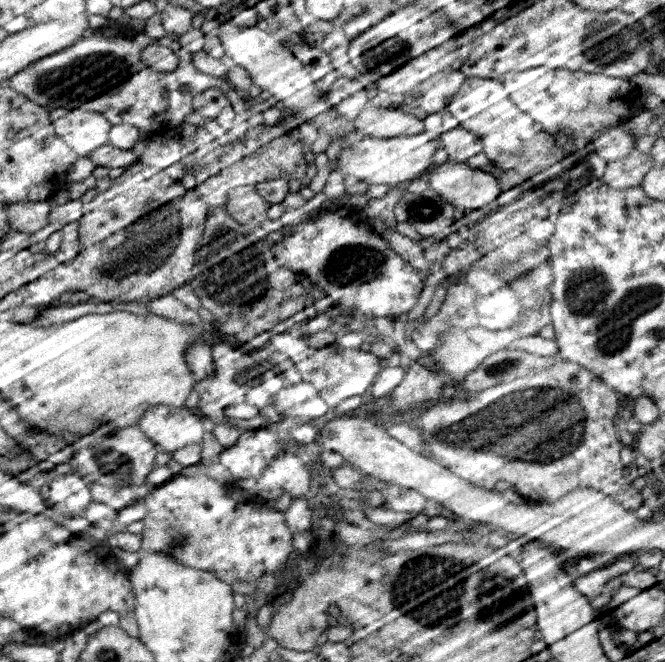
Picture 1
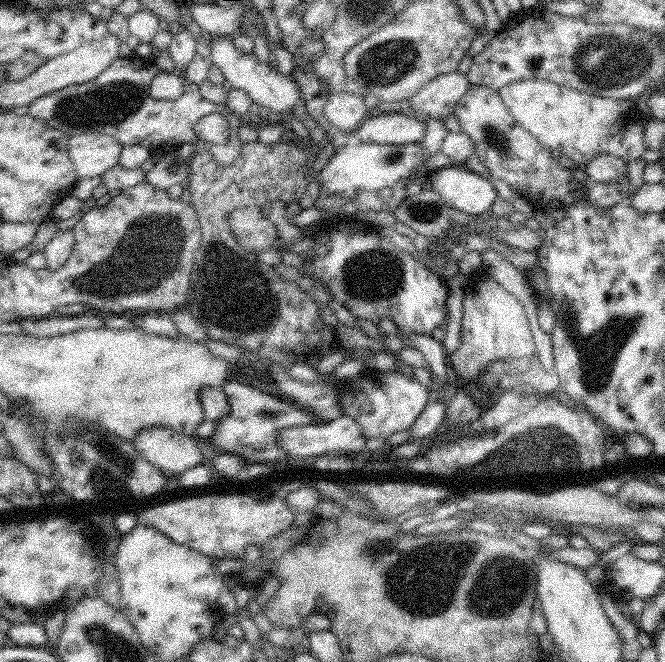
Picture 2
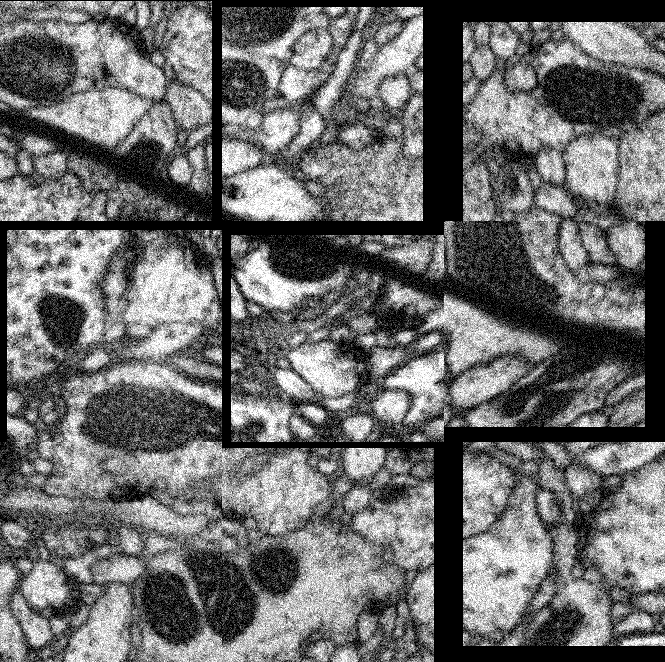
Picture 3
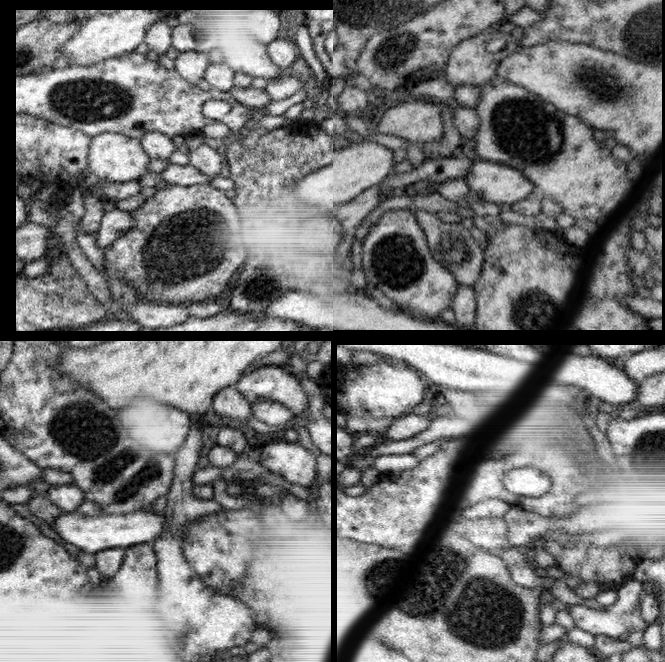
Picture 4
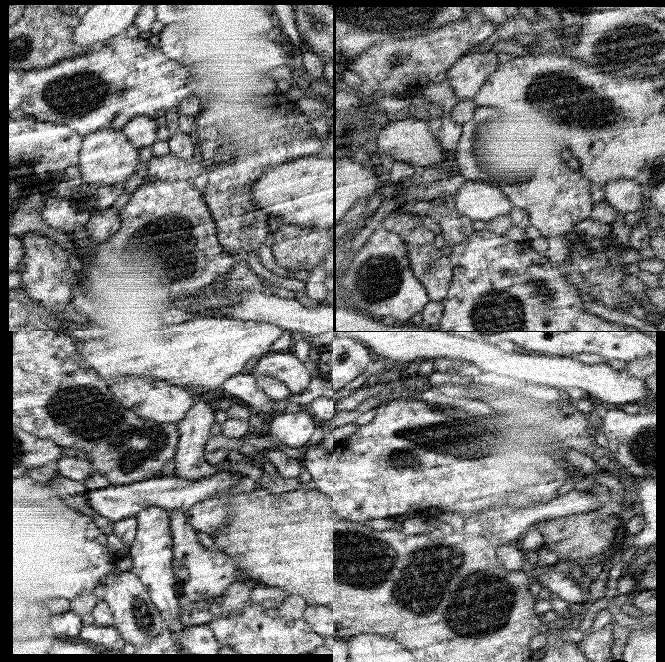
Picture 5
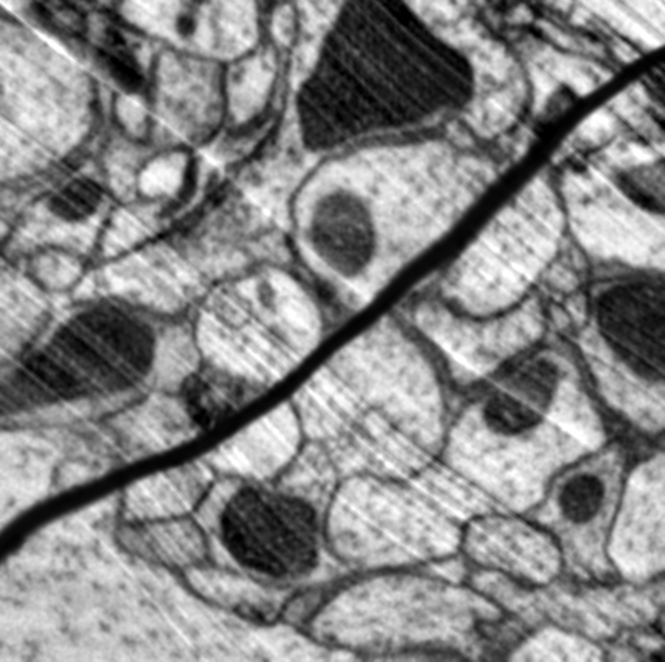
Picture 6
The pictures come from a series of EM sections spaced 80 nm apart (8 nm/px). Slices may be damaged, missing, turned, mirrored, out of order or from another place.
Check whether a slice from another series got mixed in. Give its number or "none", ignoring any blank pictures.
6

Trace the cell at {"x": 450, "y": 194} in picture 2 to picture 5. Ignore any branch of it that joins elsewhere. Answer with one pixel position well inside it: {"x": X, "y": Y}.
{"x": 481, "y": 201}

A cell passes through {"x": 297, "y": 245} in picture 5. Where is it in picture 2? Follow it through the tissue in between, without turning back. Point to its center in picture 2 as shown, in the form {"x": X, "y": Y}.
{"x": 257, "y": 233}

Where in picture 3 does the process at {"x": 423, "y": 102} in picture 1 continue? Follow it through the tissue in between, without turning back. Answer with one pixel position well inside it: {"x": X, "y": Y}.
{"x": 188, "y": 108}

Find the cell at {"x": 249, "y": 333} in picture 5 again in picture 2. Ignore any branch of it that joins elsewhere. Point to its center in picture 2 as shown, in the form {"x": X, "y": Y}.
{"x": 117, "y": 380}

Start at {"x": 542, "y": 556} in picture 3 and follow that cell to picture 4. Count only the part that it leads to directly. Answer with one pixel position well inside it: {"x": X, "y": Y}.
{"x": 197, "y": 621}

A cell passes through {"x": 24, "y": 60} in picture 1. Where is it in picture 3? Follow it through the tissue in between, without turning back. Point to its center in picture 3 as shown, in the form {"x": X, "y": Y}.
{"x": 599, "y": 36}

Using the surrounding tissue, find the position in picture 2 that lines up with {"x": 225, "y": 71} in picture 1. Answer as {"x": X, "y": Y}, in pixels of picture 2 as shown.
{"x": 224, "y": 97}

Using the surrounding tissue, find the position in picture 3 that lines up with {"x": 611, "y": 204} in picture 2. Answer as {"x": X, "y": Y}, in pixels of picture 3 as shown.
{"x": 44, "y": 170}

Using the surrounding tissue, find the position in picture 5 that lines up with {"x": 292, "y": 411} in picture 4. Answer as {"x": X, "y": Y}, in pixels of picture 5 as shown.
{"x": 295, "y": 389}

